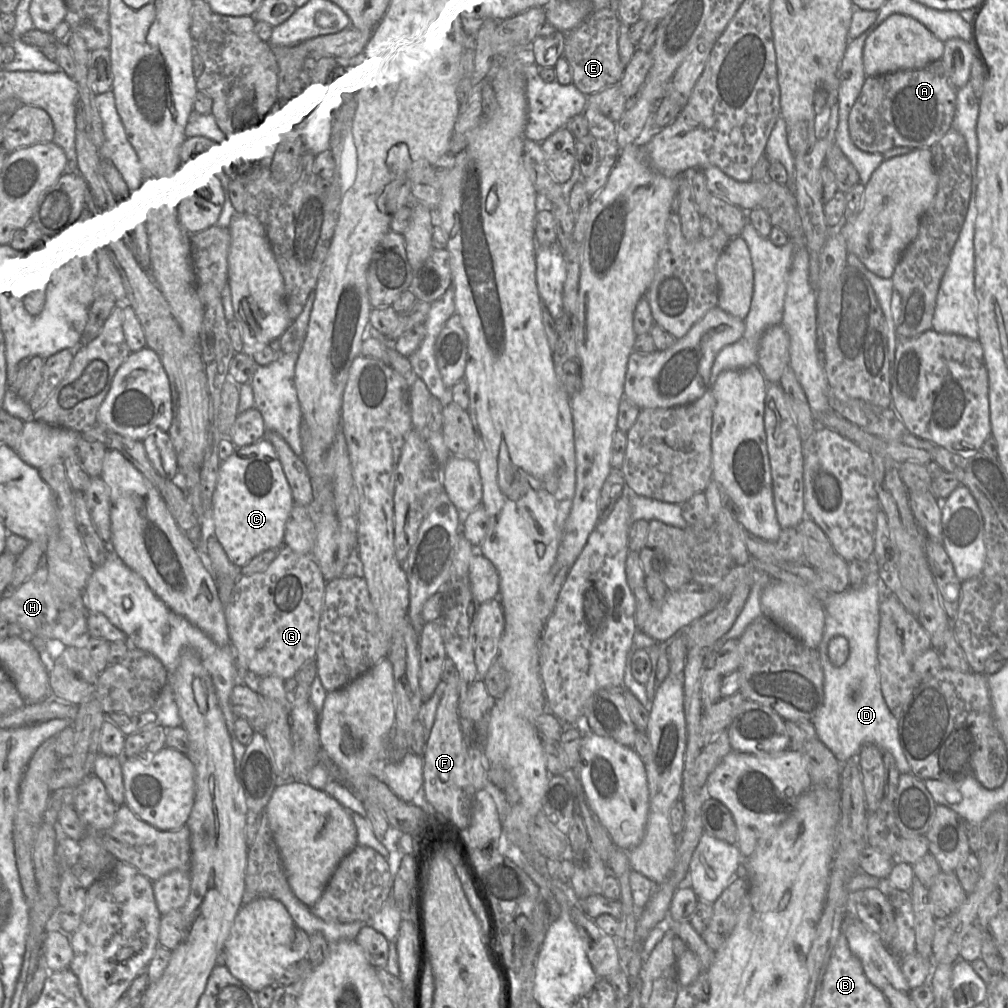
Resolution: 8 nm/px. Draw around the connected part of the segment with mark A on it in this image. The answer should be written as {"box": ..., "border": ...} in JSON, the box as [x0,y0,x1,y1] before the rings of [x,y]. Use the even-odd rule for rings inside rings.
{"box":[848,60,957,153],"border":[[[941,60],[927,66],[866,76],[848,118],[849,135],[862,151],[885,153],[894,147],[930,149],[952,130],[957,90],[948,80]]]}

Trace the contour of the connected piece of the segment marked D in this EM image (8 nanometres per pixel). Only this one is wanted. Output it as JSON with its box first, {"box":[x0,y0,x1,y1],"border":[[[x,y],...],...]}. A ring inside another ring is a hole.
{"box":[812,557,910,773],"border":[[[871,557],[865,582],[858,588],[831,593],[823,603],[825,626],[817,648],[823,671],[823,704],[812,720],[817,738],[833,753],[840,763],[856,759],[864,744],[878,746],[889,752],[900,773],[909,773],[910,766],[902,752],[898,738],[898,720],[892,715],[883,698],[877,670],[877,637],[879,604],[886,593],[879,575],[878,564]],[[835,636],[843,636],[849,643],[846,662],[835,667],[828,657],[828,644]]]}

